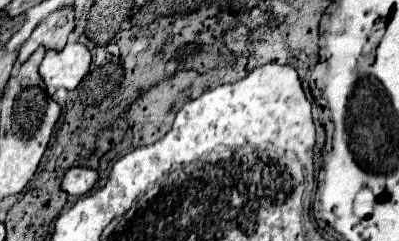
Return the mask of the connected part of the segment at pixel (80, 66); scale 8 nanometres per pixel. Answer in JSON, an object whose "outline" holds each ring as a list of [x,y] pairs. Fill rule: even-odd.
{"outline":[[[66,44],[64,50],[48,50],[40,64],[40,74],[46,86],[74,90],[90,72],[92,54],[84,44]]]}

